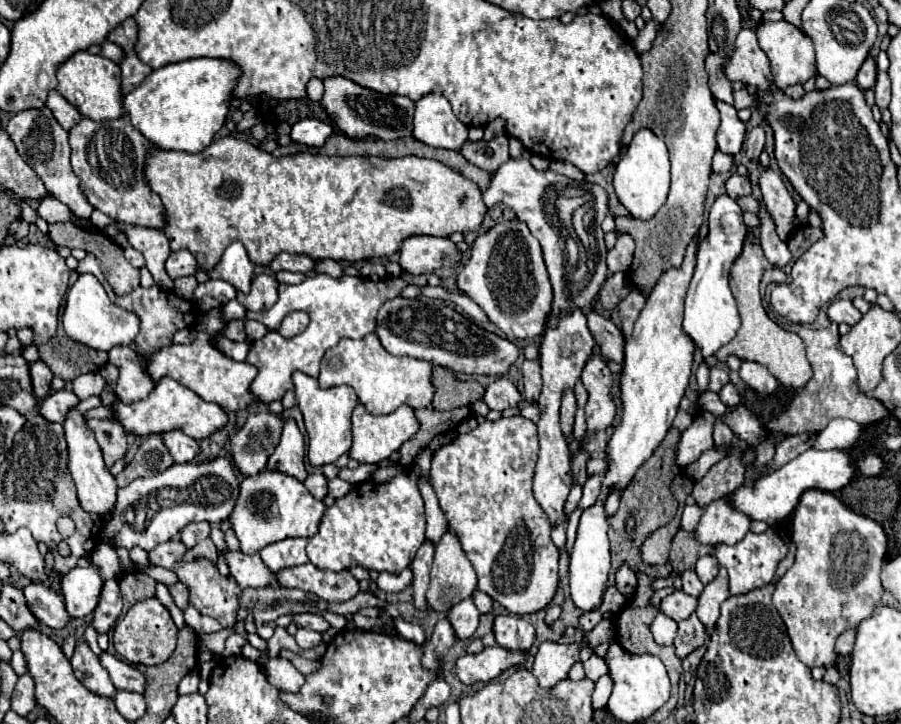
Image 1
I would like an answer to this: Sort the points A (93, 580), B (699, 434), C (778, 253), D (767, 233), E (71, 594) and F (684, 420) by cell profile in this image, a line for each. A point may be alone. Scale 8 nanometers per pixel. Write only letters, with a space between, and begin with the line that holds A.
A E
B
C D
F

